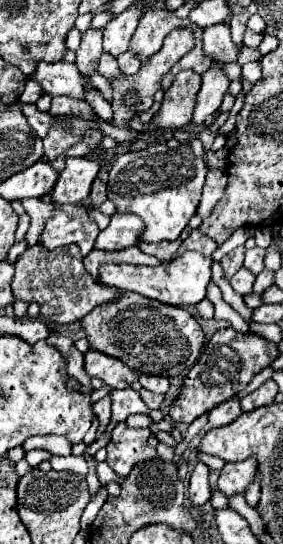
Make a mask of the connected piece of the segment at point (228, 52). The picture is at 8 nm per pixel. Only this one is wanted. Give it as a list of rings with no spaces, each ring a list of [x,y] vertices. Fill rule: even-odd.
[[[226,23],[204,29],[202,49],[206,57],[210,57],[212,61],[222,61],[222,63],[236,61],[236,55],[238,55],[238,47],[232,43]]]

